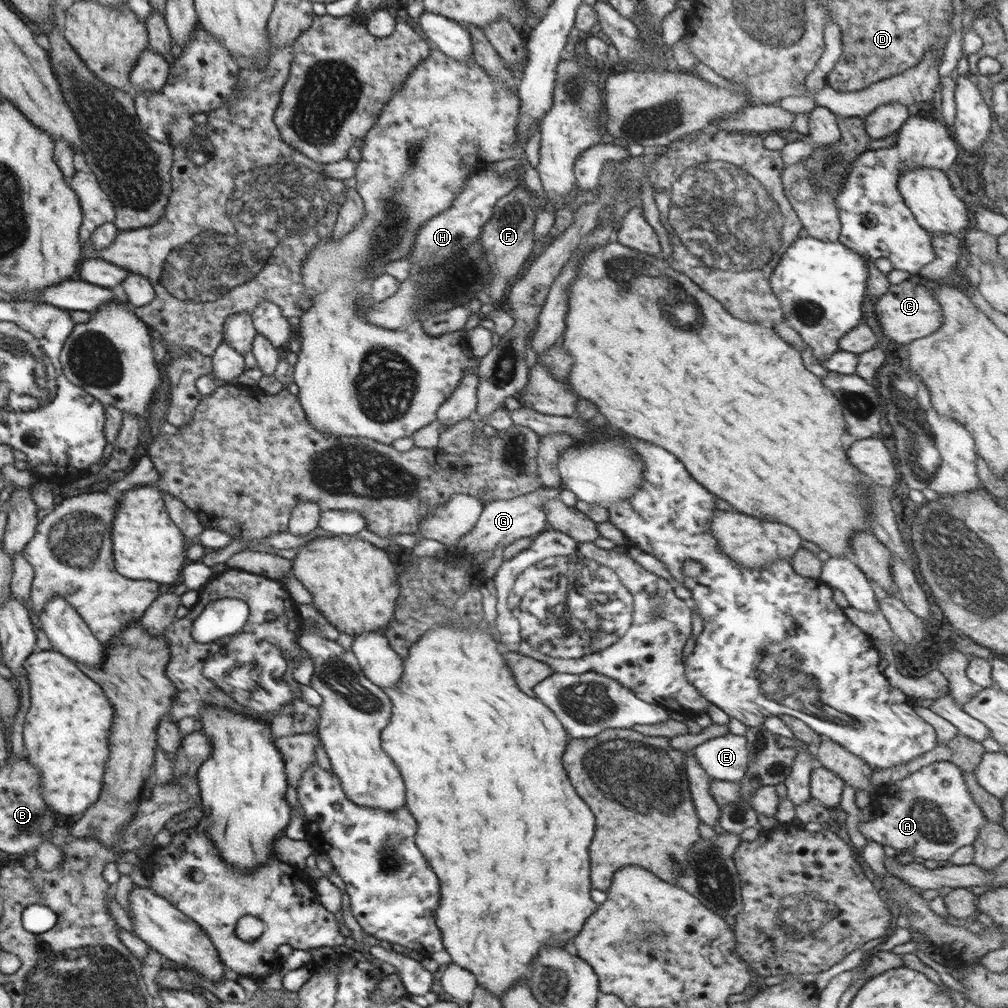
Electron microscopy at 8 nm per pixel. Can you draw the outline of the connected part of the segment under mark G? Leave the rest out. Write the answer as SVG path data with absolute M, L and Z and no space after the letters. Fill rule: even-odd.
M538 488L532 494L526 494L512 498L510 500L495 500L484 504L484 508L478 522L474 528L458 540L455 546L462 549L466 554L475 557L480 551L492 550L497 552L498 546L508 546L508 544L518 540L518 538L533 538L542 531L547 530L548 519L542 507L550 500L559 499L562 489L559 488Z

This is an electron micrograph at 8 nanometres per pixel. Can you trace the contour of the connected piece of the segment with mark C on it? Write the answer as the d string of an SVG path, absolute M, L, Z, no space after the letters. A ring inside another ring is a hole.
M906 279L899 284L890 285L888 292L876 302L876 317L882 324L882 332L894 342L909 344L916 338L924 338L935 333L942 326L942 307L936 297L924 286L916 286Z

